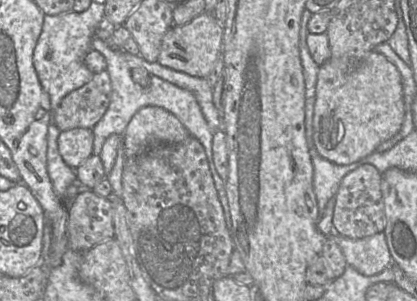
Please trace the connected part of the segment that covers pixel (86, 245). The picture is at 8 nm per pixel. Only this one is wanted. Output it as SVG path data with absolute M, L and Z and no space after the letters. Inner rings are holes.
M84 189L74 197L68 212L69 248L84 253L97 244L114 238L113 204L109 198L95 194L93 189Z

